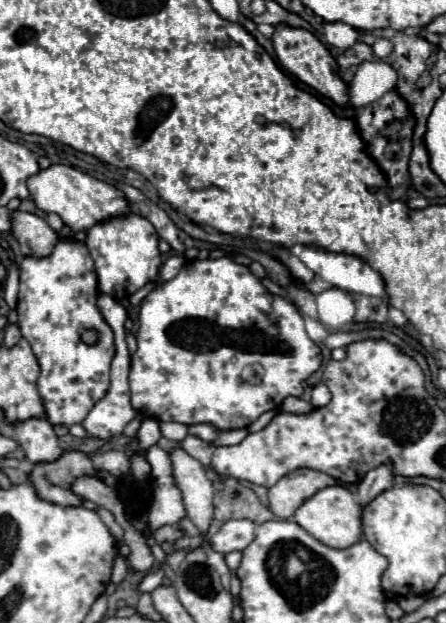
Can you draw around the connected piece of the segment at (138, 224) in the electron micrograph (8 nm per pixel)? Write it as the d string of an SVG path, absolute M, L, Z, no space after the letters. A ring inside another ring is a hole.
M126 215L124 219L110 219L86 231L86 247L94 259L98 287L114 299L126 299L144 283L158 279L162 255L158 251L158 233L152 223L140 215Z

